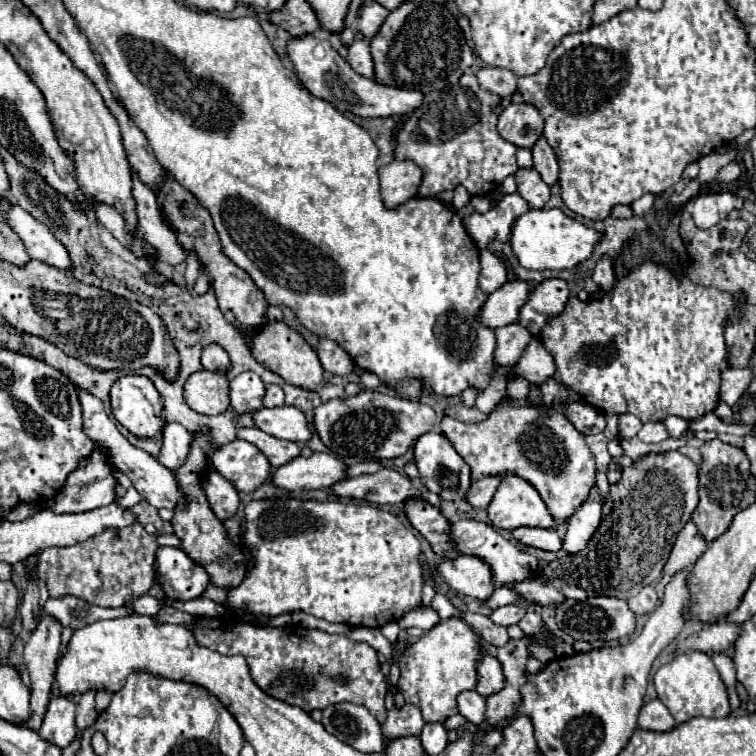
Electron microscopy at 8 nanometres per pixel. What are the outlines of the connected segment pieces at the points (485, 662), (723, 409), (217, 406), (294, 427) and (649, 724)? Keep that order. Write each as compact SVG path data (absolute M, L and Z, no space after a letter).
M483 653L477 661L477 687L479 695L487 697L495 691L503 689L503 671L499 667L499 661L491 653Z
M719 401L713 413L715 413L719 419L723 419L725 423L733 423L733 407L729 407L725 401Z
M197 371L183 385L187 405L203 415L219 415L229 409L229 381L221 373Z
M261 407L251 413L257 429L265 431L271 437L287 439L287 441L309 441L311 431L307 427L303 411L297 407Z
M659 699L647 701L639 711L639 727L647 727L651 731L667 731L667 727L675 727L675 719Z

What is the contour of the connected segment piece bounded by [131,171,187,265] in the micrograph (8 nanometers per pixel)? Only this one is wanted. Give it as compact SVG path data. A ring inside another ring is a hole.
M135 171L133 177L133 199L137 203L137 231L147 239L147 243L157 251L159 259L165 259L169 265L177 265L187 259L187 253L179 247L175 233L159 219L159 207L155 203L155 193L139 179Z

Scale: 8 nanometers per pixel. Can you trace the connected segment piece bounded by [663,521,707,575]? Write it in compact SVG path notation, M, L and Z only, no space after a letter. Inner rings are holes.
M689 521L677 535L675 545L669 553L669 559L663 567L665 575L675 575L677 571L681 571L683 567L693 565L707 549L707 541L699 535L697 527Z

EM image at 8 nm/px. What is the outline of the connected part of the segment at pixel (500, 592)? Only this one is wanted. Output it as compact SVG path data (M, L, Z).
M497 587L493 591L493 595L483 601L483 607L497 609L497 607L503 607L503 605L509 605L509 603L517 603L517 601L519 601L519 597L515 595L515 591L507 589L507 587Z

